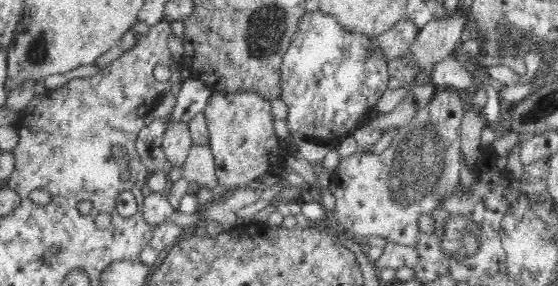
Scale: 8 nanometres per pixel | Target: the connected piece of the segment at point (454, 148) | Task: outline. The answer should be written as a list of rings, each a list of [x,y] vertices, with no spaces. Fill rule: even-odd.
[[[453,87],[437,89],[433,100],[420,107],[408,125],[396,130],[392,144],[387,150],[379,156],[373,156],[373,162],[377,162],[379,166],[353,166],[365,160],[364,155],[357,153],[341,160],[341,164],[330,176],[329,188],[338,196],[331,214],[335,222],[343,226],[349,237],[381,236],[397,244],[417,246],[421,233],[417,225],[418,218],[429,209],[437,207],[441,198],[453,194],[460,182],[460,126],[466,110],[465,97],[459,90]]]

